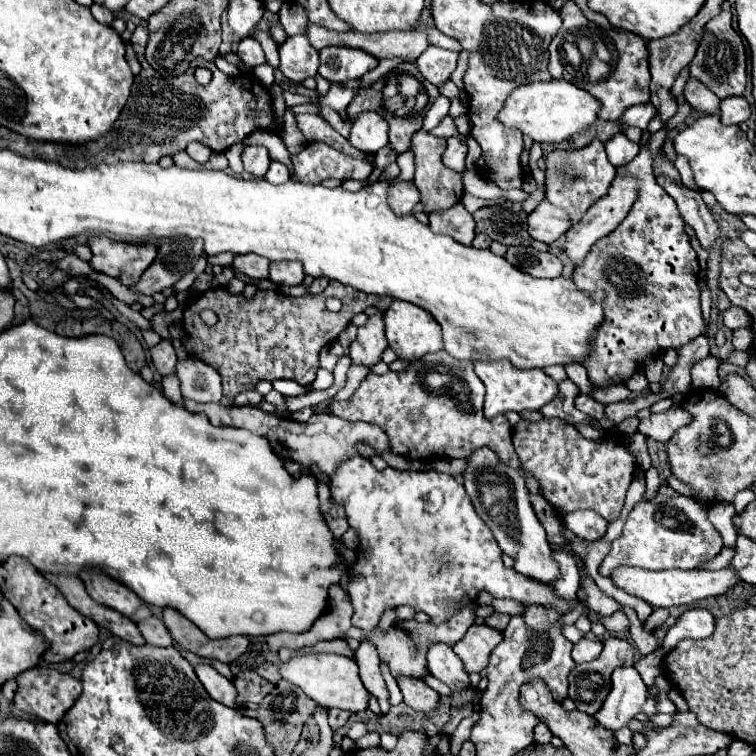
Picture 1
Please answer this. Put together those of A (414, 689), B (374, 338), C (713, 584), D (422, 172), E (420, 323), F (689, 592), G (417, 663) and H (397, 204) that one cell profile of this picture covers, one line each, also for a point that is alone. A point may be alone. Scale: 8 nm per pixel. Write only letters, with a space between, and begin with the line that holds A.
A
B
C F
D
E
G
H

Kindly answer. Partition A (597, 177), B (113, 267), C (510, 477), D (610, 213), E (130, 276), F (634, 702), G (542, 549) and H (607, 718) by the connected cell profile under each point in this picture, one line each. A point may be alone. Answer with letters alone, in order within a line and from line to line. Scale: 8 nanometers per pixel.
A
B E
C G
D
F H

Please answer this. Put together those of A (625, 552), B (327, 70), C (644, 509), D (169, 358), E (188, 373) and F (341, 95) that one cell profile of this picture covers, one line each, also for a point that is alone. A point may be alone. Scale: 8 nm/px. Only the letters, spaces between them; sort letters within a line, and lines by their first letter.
A C
B
D
E
F

